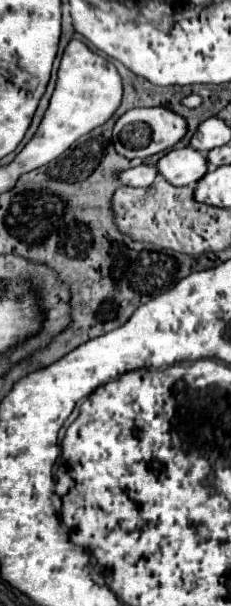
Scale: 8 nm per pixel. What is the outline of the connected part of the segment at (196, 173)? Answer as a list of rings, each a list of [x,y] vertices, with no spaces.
[[[190,147],[166,153],[156,167],[160,175],[164,175],[164,179],[168,179],[172,185],[188,185],[188,187],[194,187],[208,173],[206,155]]]

